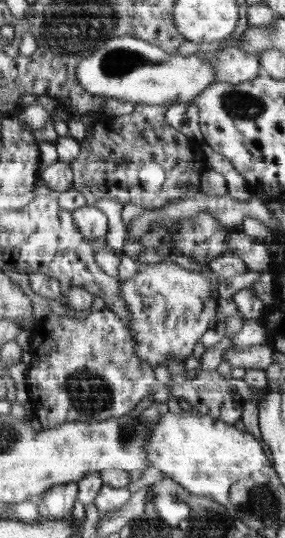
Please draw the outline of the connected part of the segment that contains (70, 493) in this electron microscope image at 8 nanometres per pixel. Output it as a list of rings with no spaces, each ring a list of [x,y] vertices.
[[[60,484],[40,498],[42,516],[48,520],[64,520],[72,514],[76,500],[80,500],[80,484]]]

